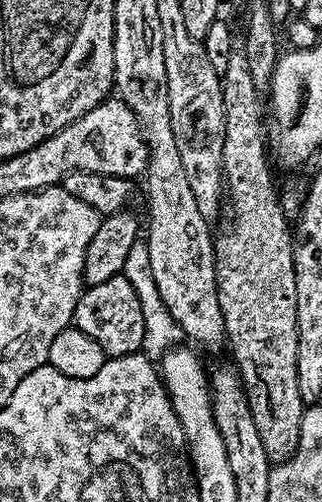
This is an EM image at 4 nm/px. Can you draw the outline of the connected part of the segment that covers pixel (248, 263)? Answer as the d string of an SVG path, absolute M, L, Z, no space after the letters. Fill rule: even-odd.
M235 52L232 57L228 60L228 68L224 73L221 74L222 79L222 99L226 105L226 111L224 112L224 156L222 157L222 176L224 179L224 194L228 199L228 210L230 206L230 223L227 224L226 230L217 231L214 240L214 267L216 268L216 288L218 289L218 299L220 300L220 312L224 316L224 328L226 329L226 342L230 350L234 353L234 359L232 359L233 365L236 367L239 374L242 376L242 384L246 387L246 399L250 405L250 411L252 412L252 420L256 420L256 432L260 432L260 444L264 444L264 452L269 456L271 463L277 464L286 461L296 452L298 447L298 441L300 440L300 420L302 419L302 412L304 409L304 403L300 400L300 387L298 381L296 381L296 344L298 343L298 333L296 332L296 268L294 267L294 235L292 233L291 223L288 221L288 215L282 210L282 200L280 197L279 187L274 187L274 178L270 175L270 162L266 159L266 150L268 154L268 126L262 123L262 114L264 118L264 100L260 95L260 91L256 88L256 80L252 80L252 72L248 72L248 60L246 59L245 53Z

